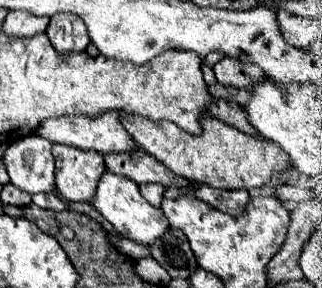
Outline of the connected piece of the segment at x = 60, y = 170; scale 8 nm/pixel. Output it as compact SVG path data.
M54 145L56 189L66 201L92 203L100 175L106 173L104 157L96 151L82 151L68 145Z

